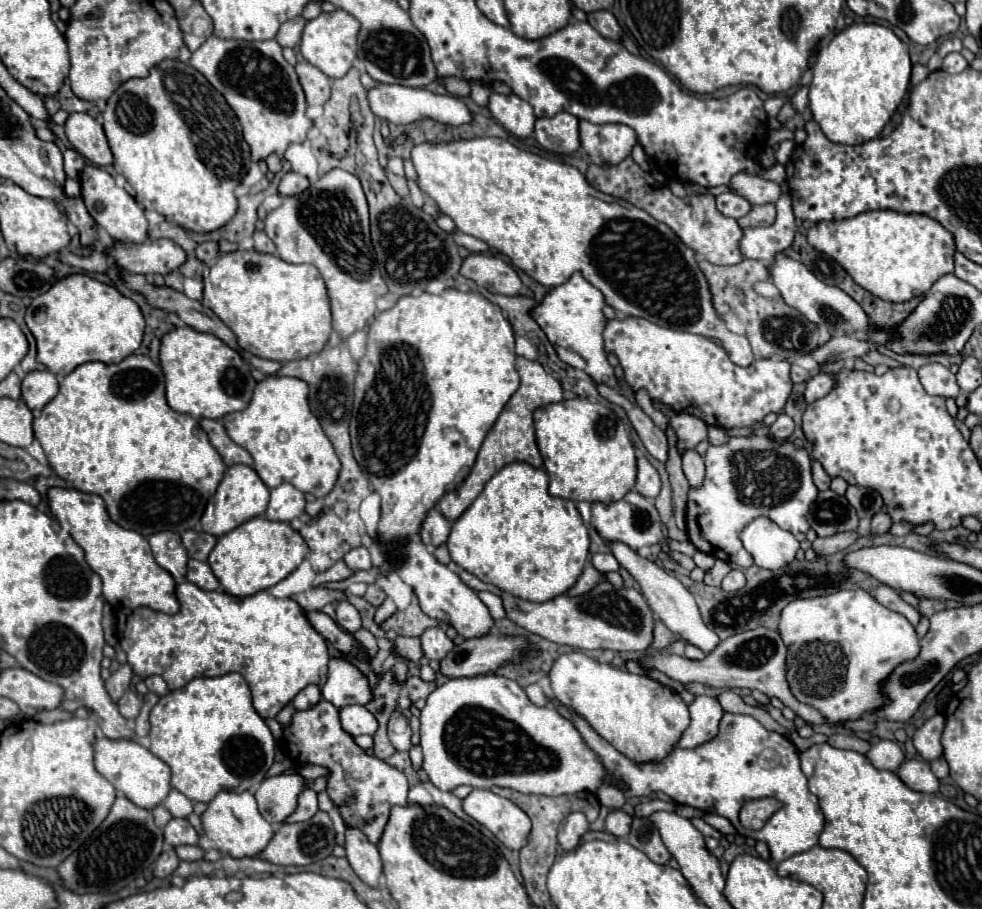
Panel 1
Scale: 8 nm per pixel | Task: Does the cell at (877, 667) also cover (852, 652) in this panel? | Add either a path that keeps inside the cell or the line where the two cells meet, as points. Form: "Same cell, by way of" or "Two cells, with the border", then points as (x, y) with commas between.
Same cell, by way of (865, 656)

